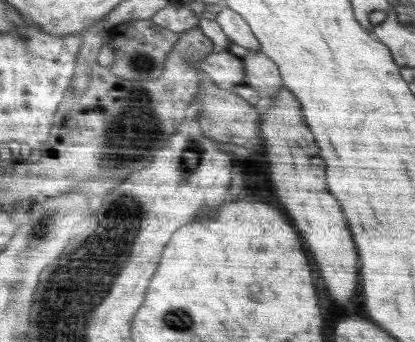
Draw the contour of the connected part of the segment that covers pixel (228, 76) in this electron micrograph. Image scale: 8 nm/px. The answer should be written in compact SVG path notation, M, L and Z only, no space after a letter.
M229 50L218 53L213 51L198 62L198 65L199 69L215 83L226 86L245 83L246 75L242 60Z

